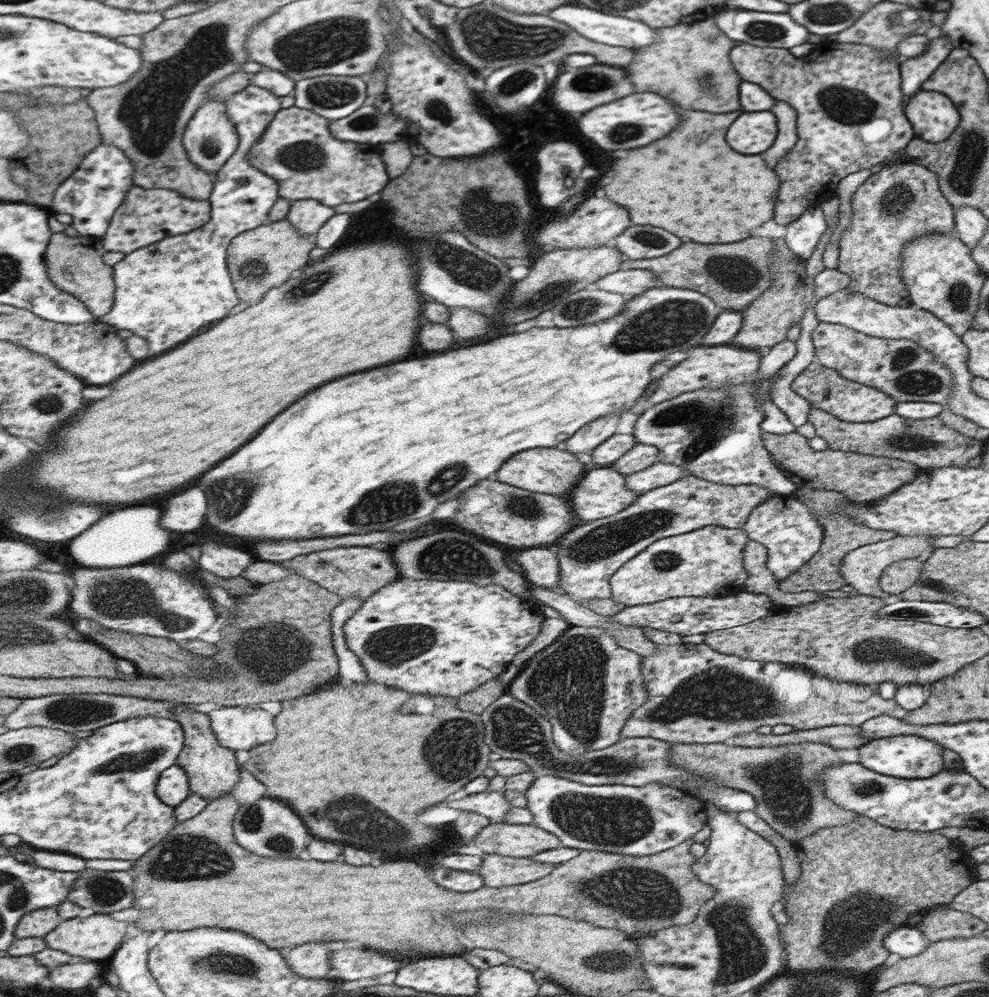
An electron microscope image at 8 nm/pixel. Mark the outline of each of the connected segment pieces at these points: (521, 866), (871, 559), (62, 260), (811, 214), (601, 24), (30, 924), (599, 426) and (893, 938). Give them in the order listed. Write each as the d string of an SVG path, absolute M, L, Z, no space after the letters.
M483 854L477 868L478 875L491 888L513 887L531 883L547 876L555 869L554 864L540 863L533 859L513 858L496 854Z
M901 536L881 540L879 542L864 544L859 548L849 551L843 558L843 566L840 567L840 576L845 579L846 584L851 586L859 595L874 596L879 599L887 598L889 593L882 591L879 585L881 571L901 559L910 559L919 556L927 557L926 552L932 552L933 545L929 544L929 538L936 536Z
M59 232L52 236L46 256L50 279L59 288L82 300L97 318L107 316L116 301L114 267L104 262L106 252L102 238L73 237Z
M817 204L815 208L807 208L793 223L785 225L786 232L783 239L791 254L807 260L826 229L823 212Z
M565 6L553 8L552 11L545 12L551 20L556 20L570 26L577 34L587 40L609 46L623 47L627 49L636 49L647 46L656 41L655 28L651 28L637 20L628 18L619 18L619 16L607 16L590 8L577 8L577 6Z
M58 906L42 908L28 913L16 928L16 938L44 938L63 921Z
M623 410L612 412L612 414L593 420L591 424L587 424L587 426L581 428L581 432L573 434L573 440L565 442L565 450L571 452L573 455L577 454L577 452L590 453L606 438L615 433L615 426L621 412Z
M907 926L897 927L883 938L883 945L887 952L897 954L900 958L921 954L929 943L930 940L927 940L920 930Z

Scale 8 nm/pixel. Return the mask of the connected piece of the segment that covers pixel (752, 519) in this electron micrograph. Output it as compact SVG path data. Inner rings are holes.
M775 493L752 510L743 531L749 539L761 543L767 549L767 567L773 572L776 581L781 582L816 554L823 542L824 529L810 508L797 496Z

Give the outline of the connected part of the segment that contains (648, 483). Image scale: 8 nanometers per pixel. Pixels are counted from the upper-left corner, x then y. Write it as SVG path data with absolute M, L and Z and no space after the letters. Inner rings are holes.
M657 461L641 471L625 476L624 480L631 492L640 495L658 486L671 484L674 480L686 475L687 473L679 469L675 464L665 464Z

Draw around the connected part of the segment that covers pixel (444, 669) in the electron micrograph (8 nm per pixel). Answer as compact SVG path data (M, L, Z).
M397 578L364 601L365 608L345 623L348 647L365 660L364 672L369 682L411 692L417 699L427 696L457 698L501 675L513 656L537 636L545 618L531 600L518 597L501 585L478 585L459 579Z

